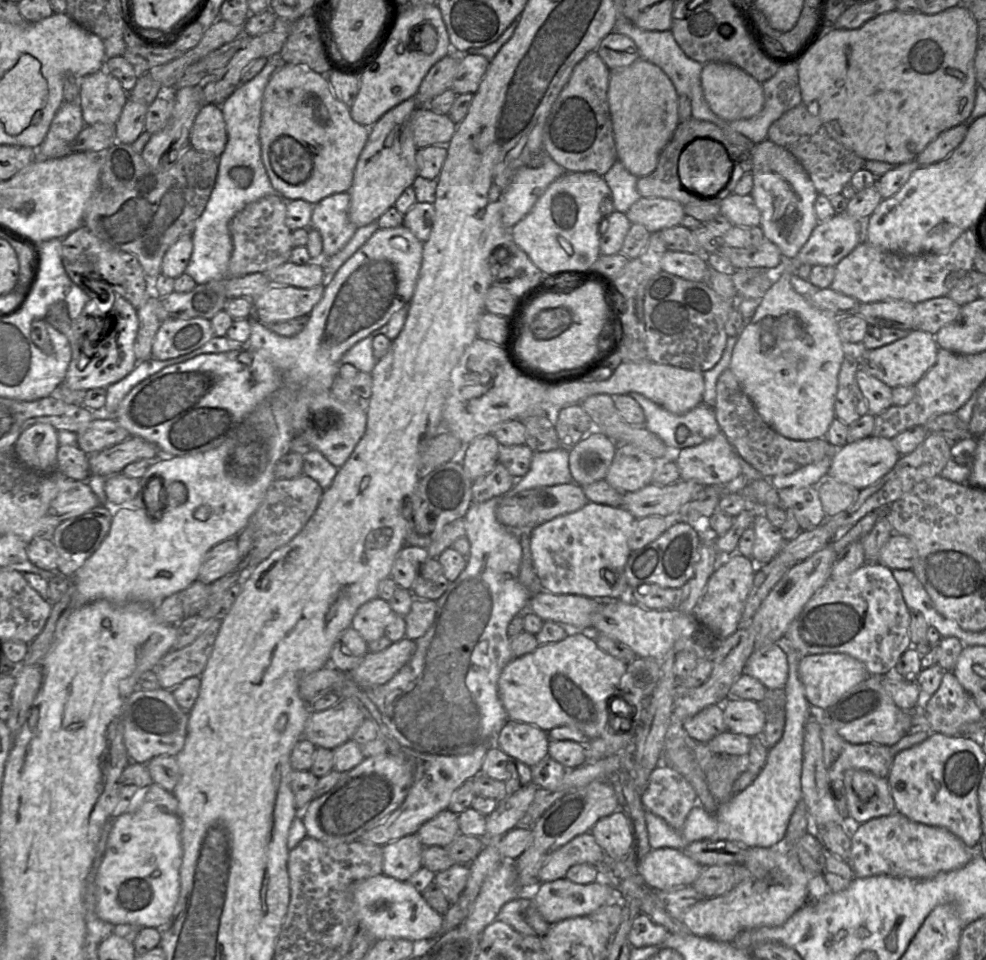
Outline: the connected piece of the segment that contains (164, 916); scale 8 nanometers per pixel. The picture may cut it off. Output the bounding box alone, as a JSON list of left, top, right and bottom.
[95,785,183,929]

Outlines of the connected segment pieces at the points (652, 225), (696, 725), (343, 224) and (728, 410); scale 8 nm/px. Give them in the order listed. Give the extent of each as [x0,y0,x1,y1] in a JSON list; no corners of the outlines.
[[625,198,684,234],[683,705,727,743],[310,194,358,259],[715,368,831,478]]

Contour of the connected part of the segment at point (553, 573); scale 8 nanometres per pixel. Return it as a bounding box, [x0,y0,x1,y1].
[529,502,636,598]

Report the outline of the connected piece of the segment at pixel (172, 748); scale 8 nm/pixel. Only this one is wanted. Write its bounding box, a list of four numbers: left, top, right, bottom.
[123,690,188,764]

